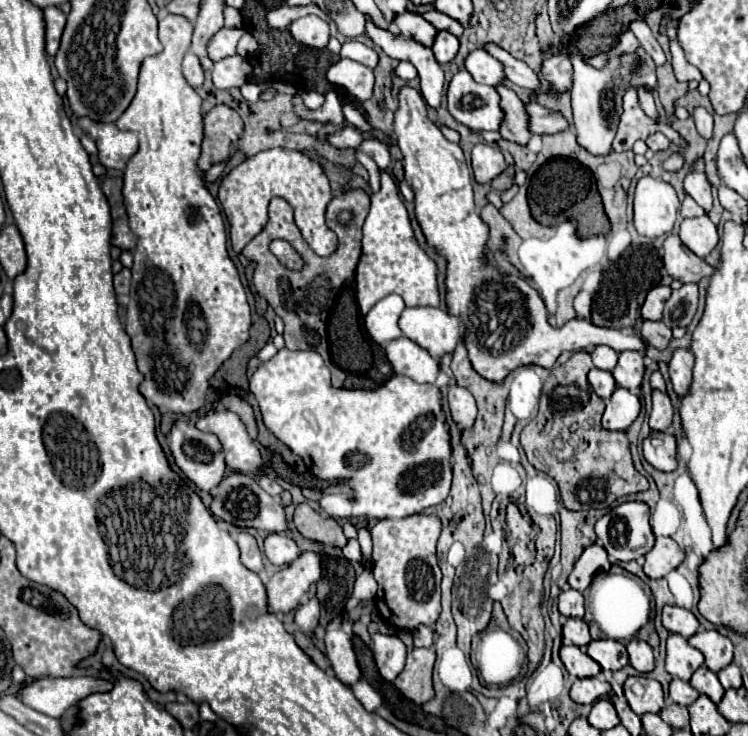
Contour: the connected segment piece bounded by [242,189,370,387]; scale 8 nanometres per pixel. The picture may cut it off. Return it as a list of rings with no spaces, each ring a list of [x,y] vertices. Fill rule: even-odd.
[[[350,189],[342,195],[332,197],[326,209],[326,223],[328,227],[338,235],[338,247],[332,255],[328,257],[318,257],[308,243],[302,239],[294,217],[292,217],[292,207],[282,199],[274,197],[268,207],[268,225],[262,229],[260,235],[256,235],[242,251],[242,255],[248,261],[256,263],[254,269],[254,287],[256,291],[270,303],[270,307],[284,319],[284,341],[286,349],[304,349],[304,351],[316,351],[322,355],[326,361],[330,373],[332,373],[332,385],[342,387],[346,373],[336,367],[330,359],[328,351],[328,333],[326,333],[326,321],[330,317],[330,309],[336,303],[336,297],[346,281],[354,277],[356,263],[360,259],[360,239],[362,239],[362,225],[366,221],[370,209],[370,197],[364,189]],[[274,239],[282,239],[296,249],[296,253],[302,257],[302,269],[288,269],[286,265],[280,263],[276,255],[270,251],[270,243]]]

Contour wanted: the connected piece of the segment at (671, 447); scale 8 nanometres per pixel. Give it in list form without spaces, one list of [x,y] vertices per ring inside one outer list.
[[[652,431],[644,441],[642,441],[644,457],[650,465],[654,465],[660,471],[674,471],[678,465],[676,459],[676,437],[668,431],[656,433]]]

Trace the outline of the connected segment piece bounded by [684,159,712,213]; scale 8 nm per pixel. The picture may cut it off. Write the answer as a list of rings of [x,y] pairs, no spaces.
[[[702,159],[696,163],[696,167],[692,169],[692,173],[686,175],[686,179],[684,179],[684,189],[686,189],[686,193],[688,193],[706,213],[712,211],[712,187],[710,187],[710,183],[706,181],[704,161],[702,161]]]

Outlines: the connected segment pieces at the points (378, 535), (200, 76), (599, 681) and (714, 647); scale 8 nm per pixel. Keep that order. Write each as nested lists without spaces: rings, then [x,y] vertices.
[[[412,515],[404,519],[384,519],[372,525],[372,573],[378,581],[382,597],[376,597],[376,607],[382,619],[400,631],[414,631],[418,625],[432,627],[440,615],[440,567],[436,559],[436,541],[440,535],[440,519],[430,515]]]
[[[192,51],[186,53],[184,63],[182,63],[182,69],[184,69],[186,81],[188,81],[192,87],[200,87],[200,85],[202,85],[202,81],[204,81],[204,71],[202,71],[202,67],[200,67],[198,57],[196,57]]]
[[[586,677],[586,679],[576,679],[570,689],[570,697],[576,703],[594,703],[600,697],[610,693],[610,683],[604,677]]]
[[[698,631],[690,639],[690,645],[702,651],[706,659],[706,667],[714,673],[724,669],[728,663],[732,663],[732,643],[728,637],[720,635],[718,631]]]

